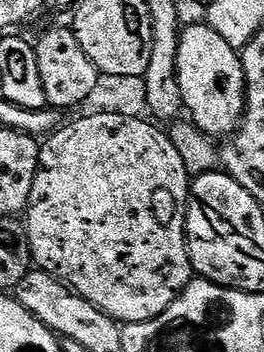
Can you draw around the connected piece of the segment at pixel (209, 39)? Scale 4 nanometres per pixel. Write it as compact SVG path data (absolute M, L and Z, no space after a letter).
M206 23L191 25L179 34L179 46L177 47L177 79L183 96L183 108L189 114L190 120L201 132L212 139L226 139L231 136L243 120L243 112L247 106L247 84L245 83L245 71L243 70L243 58L217 31L213 31Z

